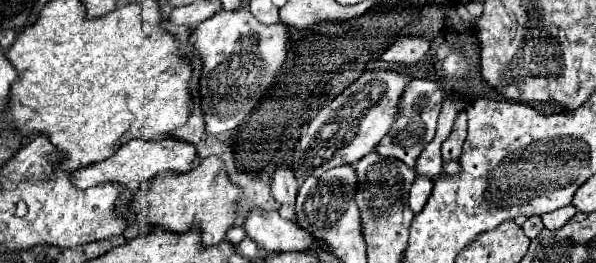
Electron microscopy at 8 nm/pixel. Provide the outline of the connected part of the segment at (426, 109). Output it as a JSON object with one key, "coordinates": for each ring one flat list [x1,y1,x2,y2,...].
{"coordinates":[[428,79,410,81,398,101,398,117,394,125,390,127,390,131,376,145,376,151,382,157,394,157,394,159,404,161,408,167,414,167,418,155,432,141,436,133,436,121,442,109,442,99,444,99,444,93,438,89,434,81,428,81]]}

